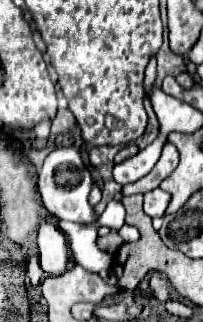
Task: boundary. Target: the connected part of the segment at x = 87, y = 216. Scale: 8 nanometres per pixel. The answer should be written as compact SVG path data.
M56 147L44 161L40 175L38 175L38 189L42 195L42 203L44 207L56 215L58 219L66 219L66 221L74 221L74 223L92 223L96 221L96 213L92 211L90 203L88 203L88 193L90 193L90 171L86 169L86 165L82 163L80 167L80 153L74 147Z

